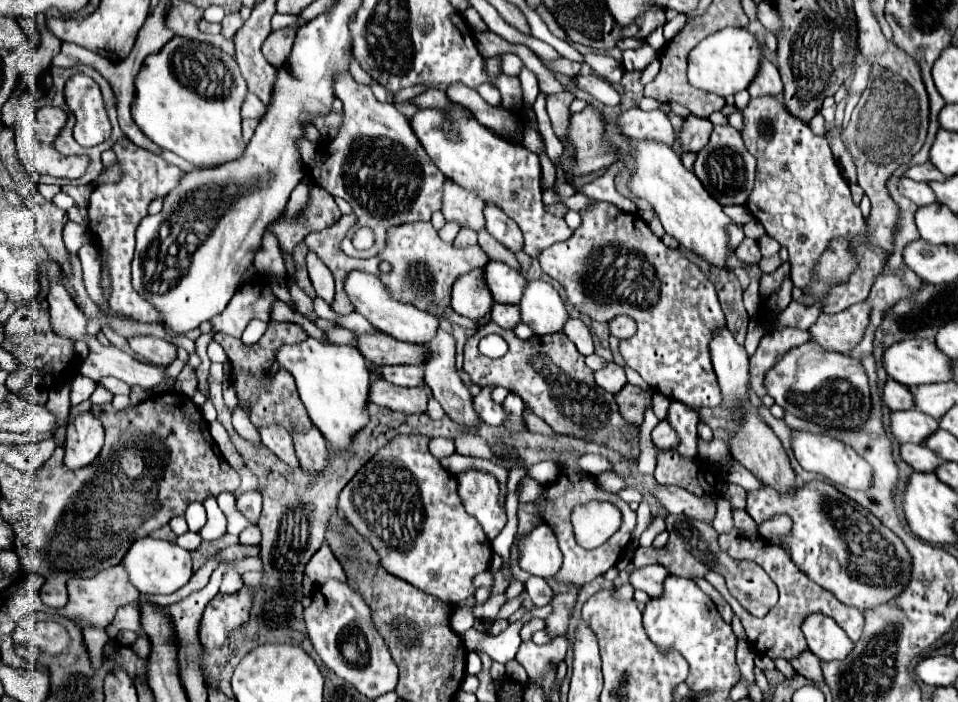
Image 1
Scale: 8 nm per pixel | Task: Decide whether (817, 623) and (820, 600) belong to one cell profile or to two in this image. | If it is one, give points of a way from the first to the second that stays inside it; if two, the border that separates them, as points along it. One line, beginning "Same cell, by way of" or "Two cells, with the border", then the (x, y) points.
Two cells, with the border (808, 649), (805, 635), (801, 630), (801, 624), (805, 621), (806, 617), (809, 617), (809, 614), (821, 613), (825, 616), (830, 616), (844, 630)

